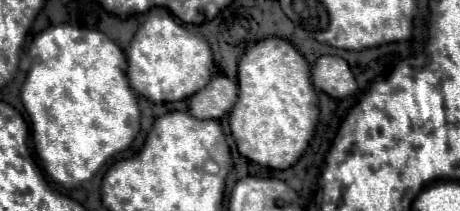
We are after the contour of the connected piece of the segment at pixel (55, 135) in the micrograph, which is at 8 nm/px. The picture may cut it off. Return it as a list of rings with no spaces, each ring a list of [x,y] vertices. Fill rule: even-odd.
[[[60,24],[34,36],[28,48],[32,68],[22,86],[22,104],[32,122],[32,140],[46,174],[66,190],[90,180],[114,154],[126,150],[140,132],[140,110],[126,78],[124,52],[100,30]]]

